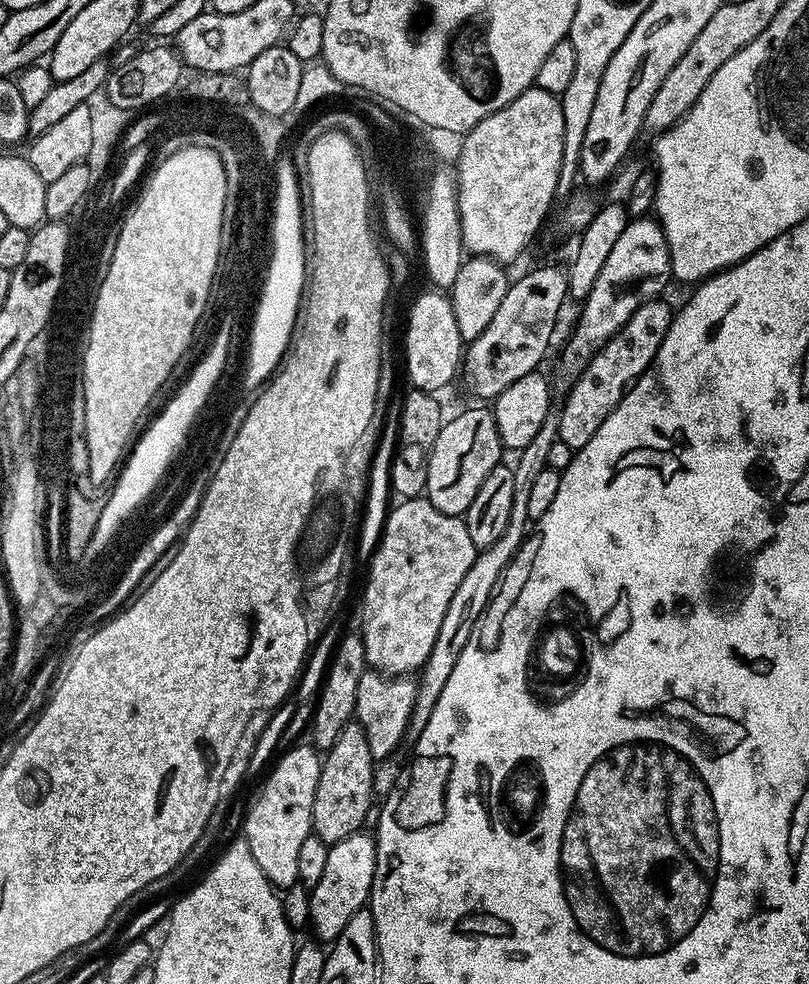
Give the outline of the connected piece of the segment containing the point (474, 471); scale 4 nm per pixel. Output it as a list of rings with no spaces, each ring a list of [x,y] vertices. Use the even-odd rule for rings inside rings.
[[[468,408],[456,417],[445,419],[442,430],[434,442],[428,455],[428,469],[426,470],[426,499],[442,510],[447,516],[463,517],[470,502],[474,502],[474,494],[482,486],[486,474],[494,470],[501,463],[502,445],[496,417],[493,409]]]

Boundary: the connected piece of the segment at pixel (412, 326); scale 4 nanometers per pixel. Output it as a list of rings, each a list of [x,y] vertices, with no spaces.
[[[431,290],[432,292],[424,292],[416,301],[412,304],[412,309],[408,312],[408,329],[404,332],[404,360],[408,363],[408,380],[413,389],[419,390],[421,392],[430,392],[433,394],[439,393],[439,388],[444,388],[452,379],[456,376],[456,371],[459,370],[460,364],[462,368],[462,341],[460,335],[458,334],[458,322],[454,322],[454,306],[452,305],[451,295],[445,294],[440,290]]]

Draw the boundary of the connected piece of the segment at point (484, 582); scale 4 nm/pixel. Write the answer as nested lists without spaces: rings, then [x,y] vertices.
[[[549,416],[542,422],[538,434],[530,442],[526,442],[524,448],[519,449],[520,456],[514,463],[512,474],[514,478],[514,506],[510,510],[510,522],[498,538],[490,547],[477,551],[476,560],[466,570],[466,578],[462,578],[458,590],[454,590],[454,598],[450,598],[450,606],[446,606],[446,618],[442,618],[442,630],[438,630],[438,639],[434,641],[434,650],[430,650],[430,658],[418,673],[418,683],[416,686],[416,701],[412,717],[408,723],[408,736],[415,738],[430,722],[430,714],[434,714],[434,706],[442,694],[442,686],[446,686],[450,674],[454,674],[454,666],[458,663],[458,658],[462,658],[462,650],[476,635],[476,626],[484,619],[484,611],[488,609],[488,603],[492,600],[492,593],[496,591],[500,577],[504,575],[508,564],[515,558],[526,540],[524,527],[530,524],[528,519],[528,503],[530,502],[530,486],[534,486],[534,478],[542,474],[542,470],[548,467],[550,456],[550,446],[554,446],[556,439],[559,439],[558,418]]]

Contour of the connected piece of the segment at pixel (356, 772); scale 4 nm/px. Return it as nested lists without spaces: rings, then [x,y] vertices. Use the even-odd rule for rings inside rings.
[[[350,722],[338,734],[332,748],[327,749],[320,766],[318,790],[314,794],[312,831],[330,846],[342,838],[353,836],[365,827],[364,819],[372,808],[374,797],[374,761],[370,754],[370,742],[366,740],[364,727]]]

